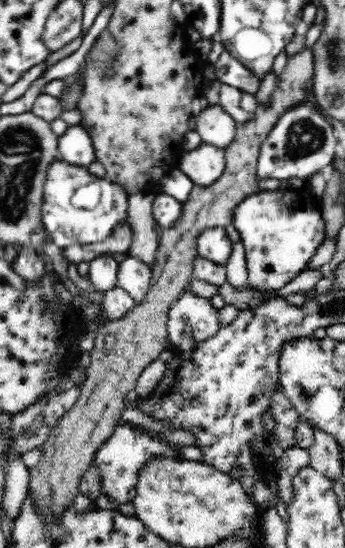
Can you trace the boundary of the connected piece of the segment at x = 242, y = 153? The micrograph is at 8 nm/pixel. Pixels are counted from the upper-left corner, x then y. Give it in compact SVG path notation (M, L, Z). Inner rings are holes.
M311 49L302 50L295 54L284 67L283 73L280 75L280 82L276 85L270 104L265 107L259 105L255 112L255 117L247 123L238 125L235 139L224 150L226 157L226 168L223 175L217 182L212 183L209 187L193 186L189 198L182 202L183 208L179 220L170 229L163 231L159 248L156 255L155 266L152 269L152 283L145 299L134 306L133 309L126 313L125 317L121 319L107 322L103 327L99 328L97 333L93 336L94 347L90 352L90 363L86 371L85 381L80 388L79 397L75 401L75 405L71 407L67 413L63 414L58 422L51 427L45 445L42 447L42 454L37 465L30 468L30 483L28 487L28 495L31 496L31 504L37 512L37 516L45 520L45 524L52 524L60 522L64 511L72 507L75 497L78 495L78 487L83 475L91 466L91 461L95 455L95 451L101 447L101 443L113 433L115 425L120 423L121 411L125 408L123 399L125 395L131 392L135 387L137 377L141 375L141 371L147 367L148 363L160 358L160 354L164 353L170 347L168 340L168 311L171 305L181 297L183 292L187 292L189 284L191 284L193 263L198 257L197 241L201 233L211 227L221 225L231 225L234 211L239 203L242 203L248 196L254 195L259 191L257 186L257 164L259 147L261 143L267 139L269 131L273 129L275 121L279 119L279 115L283 111L289 109L289 105L301 103L305 101L303 95L303 88L311 88L311 75L313 75L313 52ZM107 335L113 335L117 340L115 350L111 353L103 351L104 339Z

